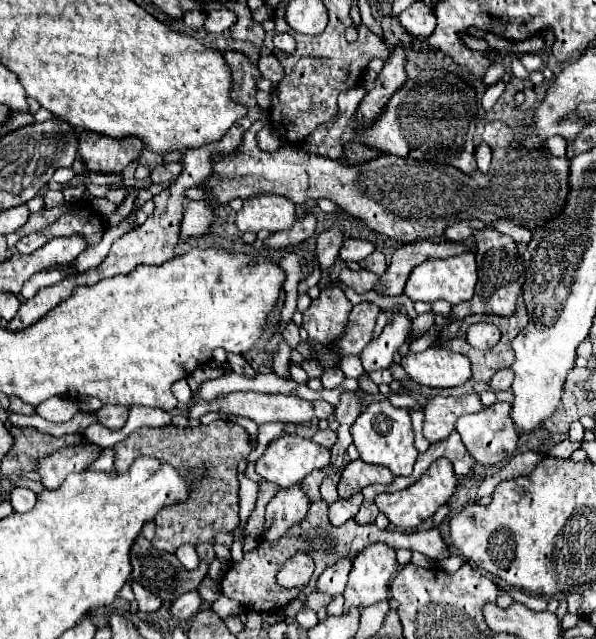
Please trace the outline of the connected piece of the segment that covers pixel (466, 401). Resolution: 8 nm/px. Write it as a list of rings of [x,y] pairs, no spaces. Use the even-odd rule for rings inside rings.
[[[478,395],[432,397],[424,407],[424,437],[430,443],[446,439],[462,415],[478,413],[480,409],[482,403]]]

